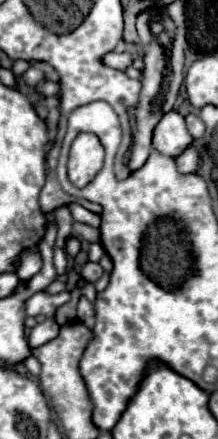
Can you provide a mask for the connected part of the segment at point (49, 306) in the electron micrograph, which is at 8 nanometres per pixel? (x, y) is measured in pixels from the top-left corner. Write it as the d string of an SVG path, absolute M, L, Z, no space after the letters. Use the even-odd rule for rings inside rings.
M46 290L44 292L38 292L34 294L28 302L26 302L26 312L28 316L38 316L38 314L44 314L44 316L54 316L56 308L66 304L70 300L70 292L60 292L60 294L48 294Z

